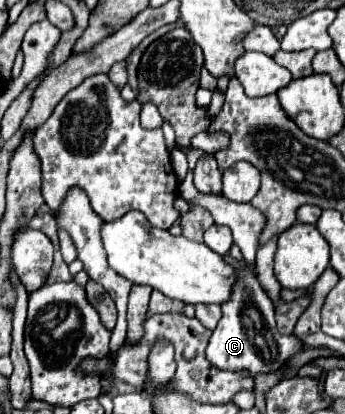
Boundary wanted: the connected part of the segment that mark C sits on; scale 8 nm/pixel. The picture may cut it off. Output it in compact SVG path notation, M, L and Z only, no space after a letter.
M244 263L238 269L238 289L234 289L234 293L230 293L230 301L222 305L222 319L218 321L218 327L214 329L214 335L206 347L208 361L218 369L246 369L252 377L258 373L276 371L286 363L286 359L304 351L304 343L298 337L286 337L278 333L274 321L274 305L266 291L260 287L254 267L254 263Z

